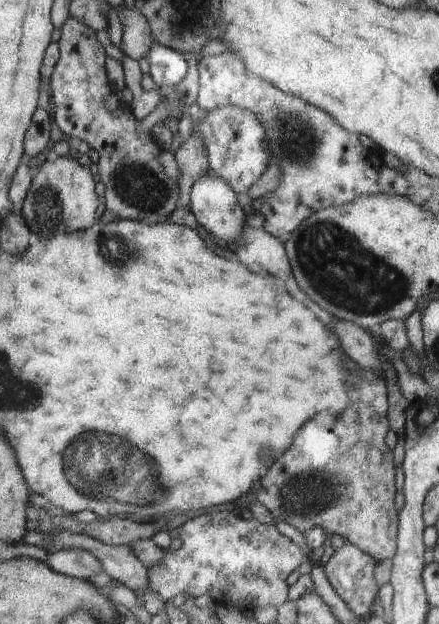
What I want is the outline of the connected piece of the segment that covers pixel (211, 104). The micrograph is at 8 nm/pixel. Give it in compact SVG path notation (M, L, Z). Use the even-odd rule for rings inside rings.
M233 51L203 57L201 61L198 61L198 71L200 86L195 104L198 112L215 111L217 107L235 105L239 109L247 109L254 113L262 123L263 129L266 130L267 145L271 147L271 155L273 155L271 161L276 162L281 169L281 185L275 191L269 191L257 198L252 205L254 210L265 216L264 228L269 235L285 242L289 239L290 233L301 227L303 220L315 212L331 206L350 204L361 195L385 193L401 196L409 193L409 181L405 181L405 175L387 167L379 159L376 151L361 144L358 134L349 133L329 113L315 105L309 105L301 97L281 93L274 85L259 77L249 77L245 63Z

